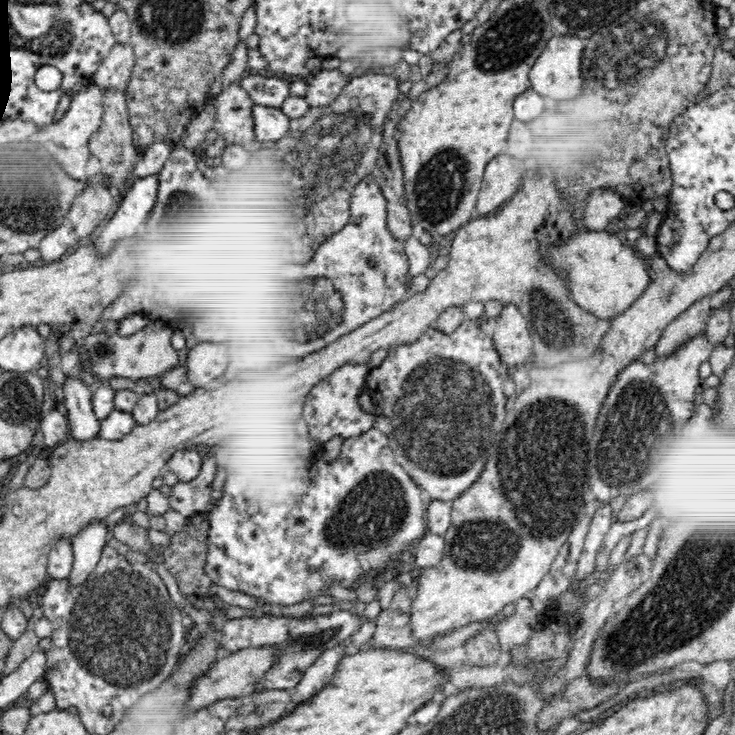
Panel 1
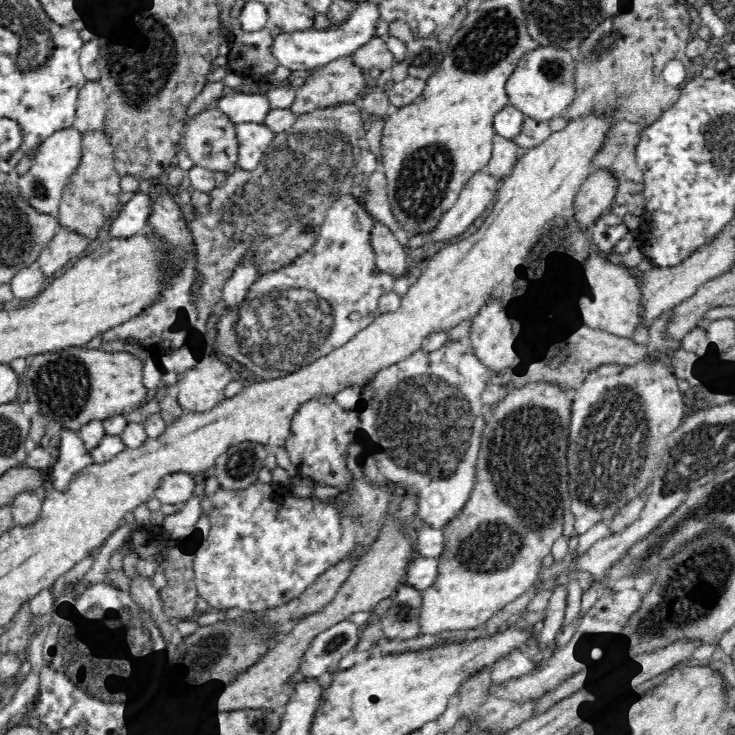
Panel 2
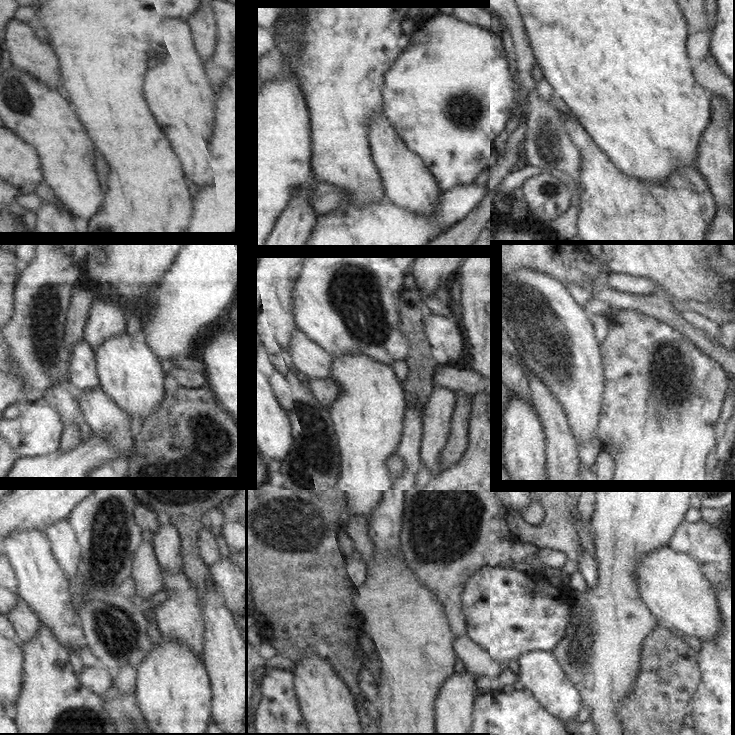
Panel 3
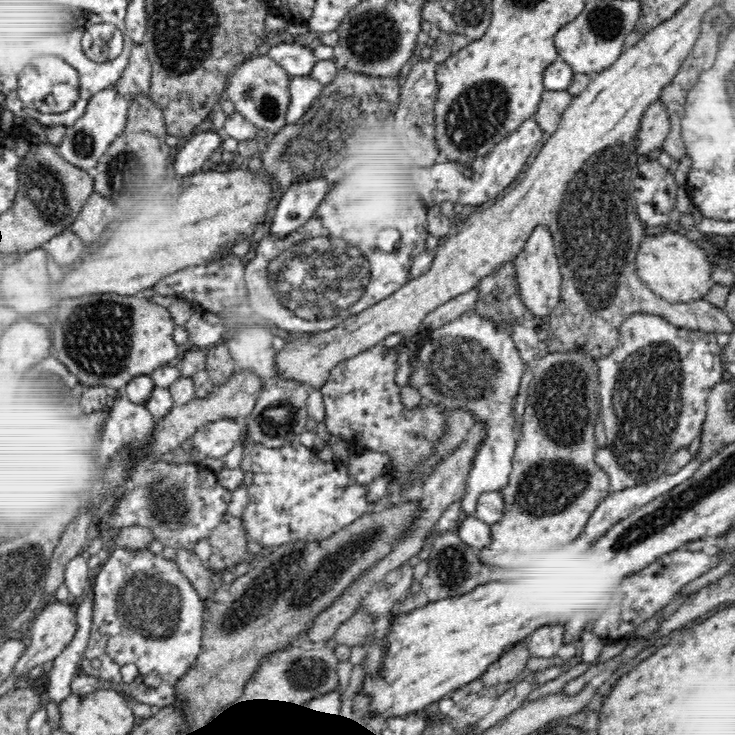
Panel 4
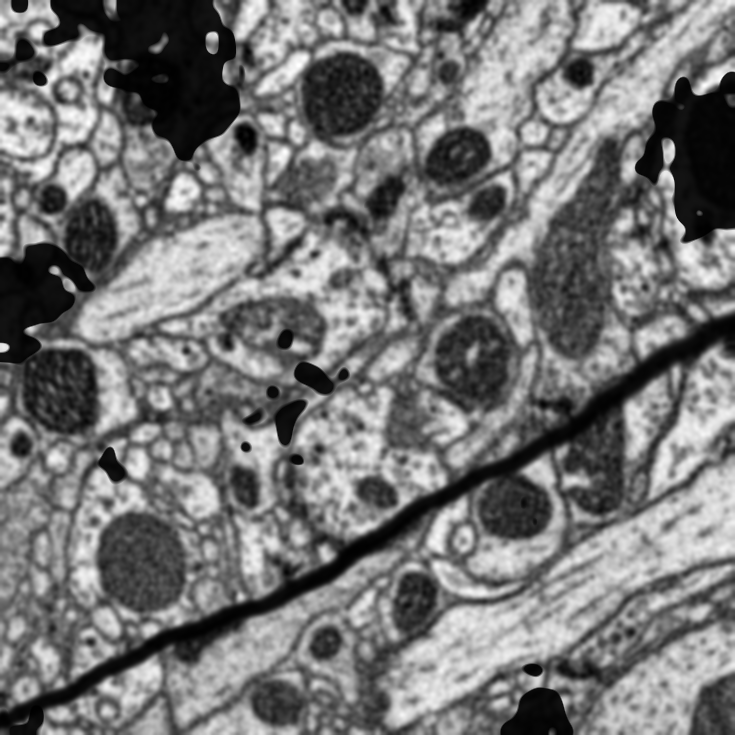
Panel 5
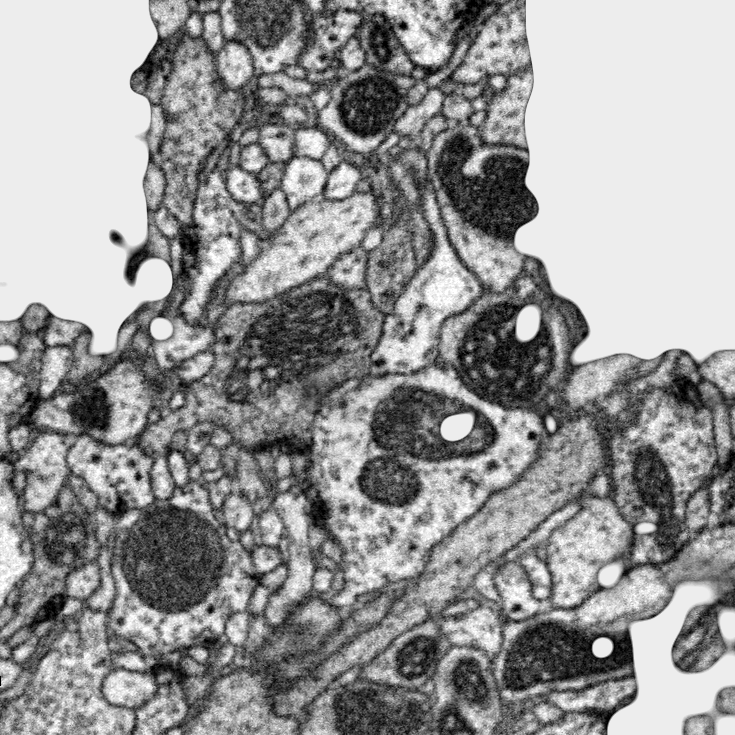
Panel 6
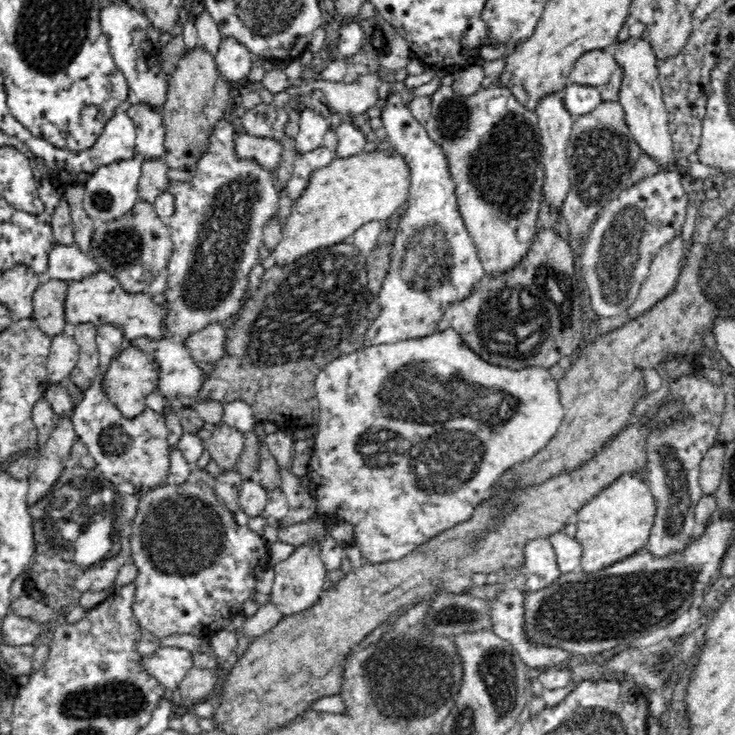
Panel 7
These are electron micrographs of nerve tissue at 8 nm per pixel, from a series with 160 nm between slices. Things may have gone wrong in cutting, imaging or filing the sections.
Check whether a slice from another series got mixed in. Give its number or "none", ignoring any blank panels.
3

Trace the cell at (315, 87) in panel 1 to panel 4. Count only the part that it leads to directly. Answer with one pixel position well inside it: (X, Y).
(378, 38)

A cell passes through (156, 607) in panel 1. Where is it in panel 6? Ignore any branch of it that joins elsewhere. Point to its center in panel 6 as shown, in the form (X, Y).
(166, 710)

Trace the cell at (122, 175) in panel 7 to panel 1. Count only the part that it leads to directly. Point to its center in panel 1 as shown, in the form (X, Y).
(67, 140)

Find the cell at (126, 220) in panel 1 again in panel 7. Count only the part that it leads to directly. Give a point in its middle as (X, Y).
(266, 152)

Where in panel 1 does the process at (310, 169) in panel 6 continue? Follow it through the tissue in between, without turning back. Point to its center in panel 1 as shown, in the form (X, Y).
(270, 124)

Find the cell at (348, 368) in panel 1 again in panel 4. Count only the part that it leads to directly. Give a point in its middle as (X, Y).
(363, 406)

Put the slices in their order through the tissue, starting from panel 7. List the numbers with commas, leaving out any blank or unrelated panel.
7, 6, 5, 4, 2, 1

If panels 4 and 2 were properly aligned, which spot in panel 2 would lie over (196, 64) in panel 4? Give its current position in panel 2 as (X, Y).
(157, 112)

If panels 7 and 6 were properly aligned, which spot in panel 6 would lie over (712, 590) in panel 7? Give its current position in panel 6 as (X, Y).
(702, 626)

